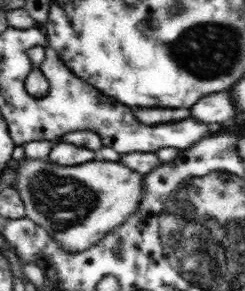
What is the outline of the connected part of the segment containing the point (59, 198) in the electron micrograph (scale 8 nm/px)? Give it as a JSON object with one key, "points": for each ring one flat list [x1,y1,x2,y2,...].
{"points":[[25,159,19,163,19,173,18,173,18,185,16,187,17,192,20,194,21,200,25,205,26,217,32,223,36,223,38,226,42,227,45,232,47,232,56,243,62,245,64,251,68,253,79,254,80,252,89,250,92,246,99,243,106,234,110,233,114,227,120,226,120,224,126,222,129,217,132,216,132,212,136,212,136,208,140,206,140,201,142,201,142,194,144,194,144,174,139,172,134,172,130,170,127,166,120,164,119,162,104,162,90,160,88,162,83,162,82,164,76,164,74,166,68,165,57,165,48,161,48,159]]}

